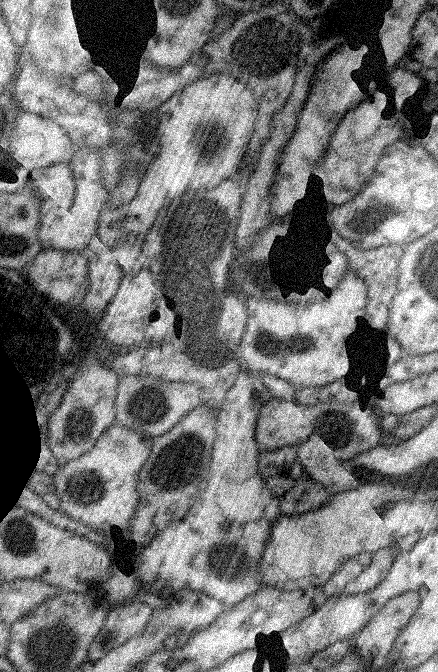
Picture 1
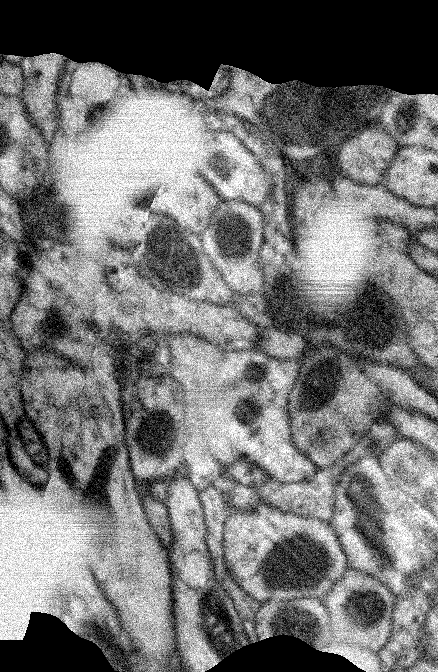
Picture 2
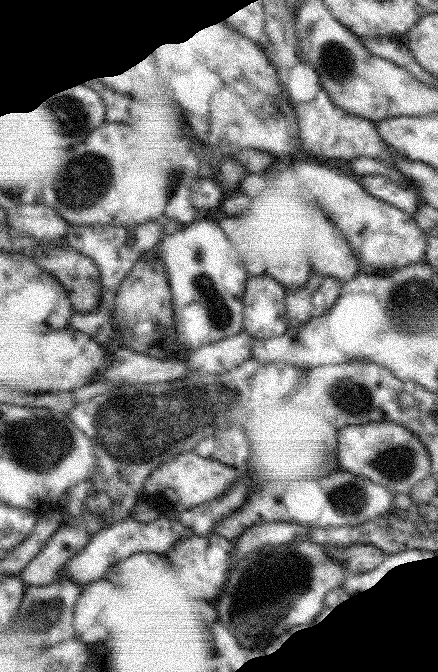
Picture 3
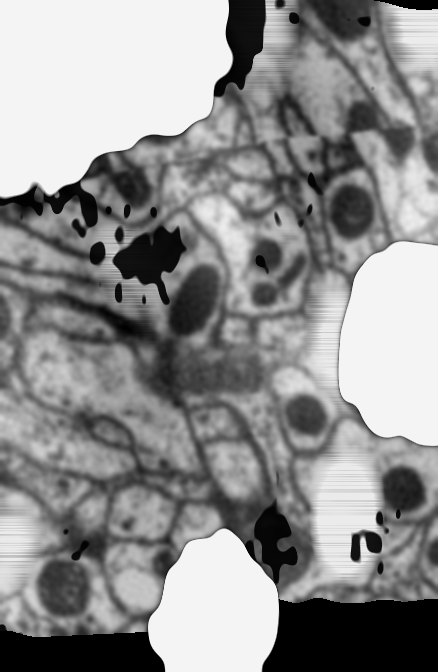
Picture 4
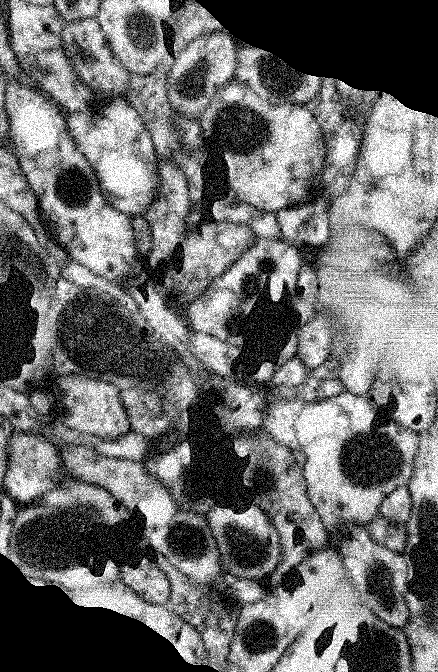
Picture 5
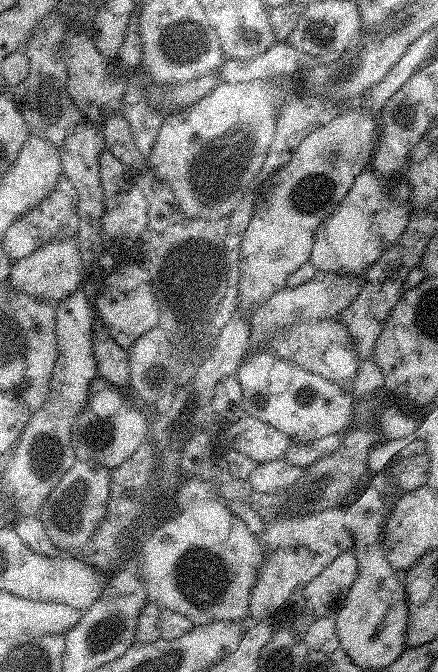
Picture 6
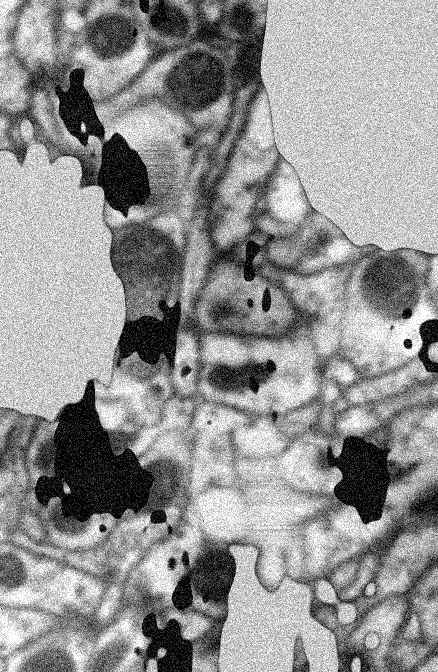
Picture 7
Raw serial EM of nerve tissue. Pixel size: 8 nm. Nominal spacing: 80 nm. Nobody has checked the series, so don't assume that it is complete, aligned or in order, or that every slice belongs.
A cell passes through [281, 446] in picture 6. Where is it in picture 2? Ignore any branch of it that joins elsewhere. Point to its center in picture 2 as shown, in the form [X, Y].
[192, 365]

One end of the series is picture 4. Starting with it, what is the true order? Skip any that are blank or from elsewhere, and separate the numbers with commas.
4, 2, 1, 7, 3, 5, 6

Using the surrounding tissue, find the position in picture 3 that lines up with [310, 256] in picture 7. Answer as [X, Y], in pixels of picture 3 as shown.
[76, 268]

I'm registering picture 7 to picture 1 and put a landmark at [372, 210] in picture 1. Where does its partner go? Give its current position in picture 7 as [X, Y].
[314, 234]

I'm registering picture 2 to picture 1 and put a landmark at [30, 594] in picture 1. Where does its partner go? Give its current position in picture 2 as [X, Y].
[46, 123]

